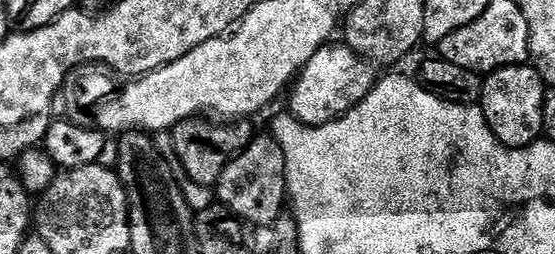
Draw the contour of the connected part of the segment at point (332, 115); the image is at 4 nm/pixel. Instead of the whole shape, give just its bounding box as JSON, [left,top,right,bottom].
[289,44,377,126]

